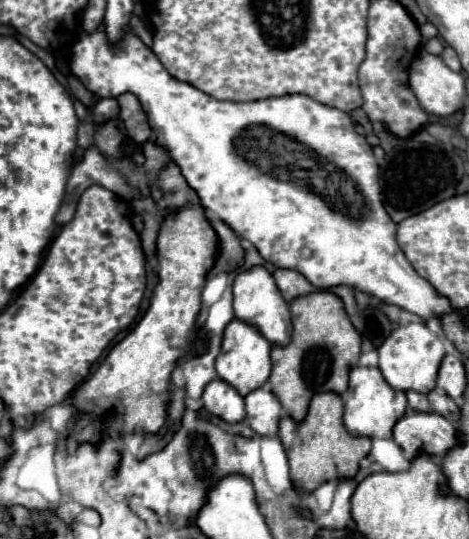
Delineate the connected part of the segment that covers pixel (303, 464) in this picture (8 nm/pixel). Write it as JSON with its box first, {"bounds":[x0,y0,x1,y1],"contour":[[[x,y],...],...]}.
{"bounds":[279,393,371,493],"contour":[[[335,393],[315,395],[303,423],[283,417],[279,423],[279,439],[289,459],[291,479],[299,483],[303,493],[311,493],[331,479],[353,479],[359,469],[359,461],[371,451],[371,439],[351,437],[347,433],[343,425],[343,401]]]}

